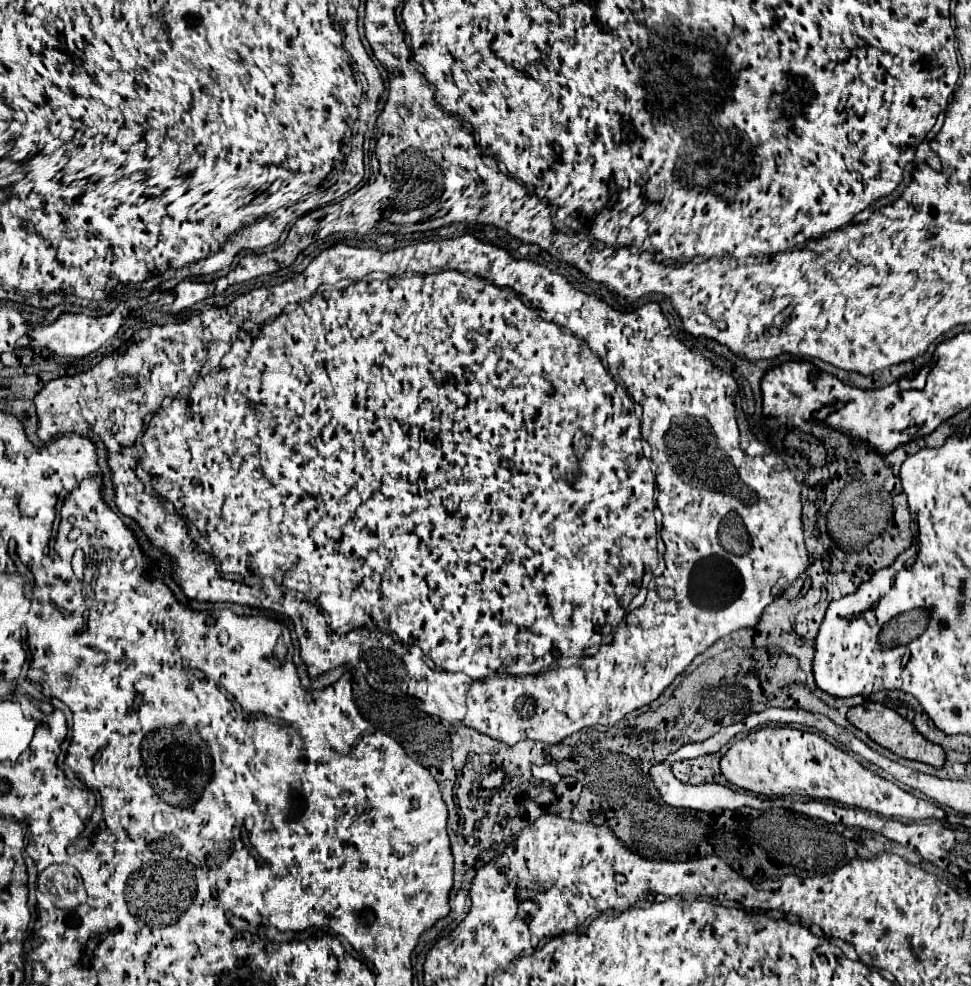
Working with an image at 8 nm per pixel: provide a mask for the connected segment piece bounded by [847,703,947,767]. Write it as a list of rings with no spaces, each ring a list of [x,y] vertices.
[[[863,703],[857,707],[851,707],[847,713],[847,719],[861,731],[865,731],[875,743],[879,743],[885,749],[891,749],[895,755],[905,757],[905,759],[913,759],[913,761],[921,761],[933,767],[943,767],[947,761],[947,753],[941,745],[935,745],[931,741],[927,741],[915,727],[911,721],[907,721],[905,717],[901,717],[897,711],[881,705],[881,703]]]

